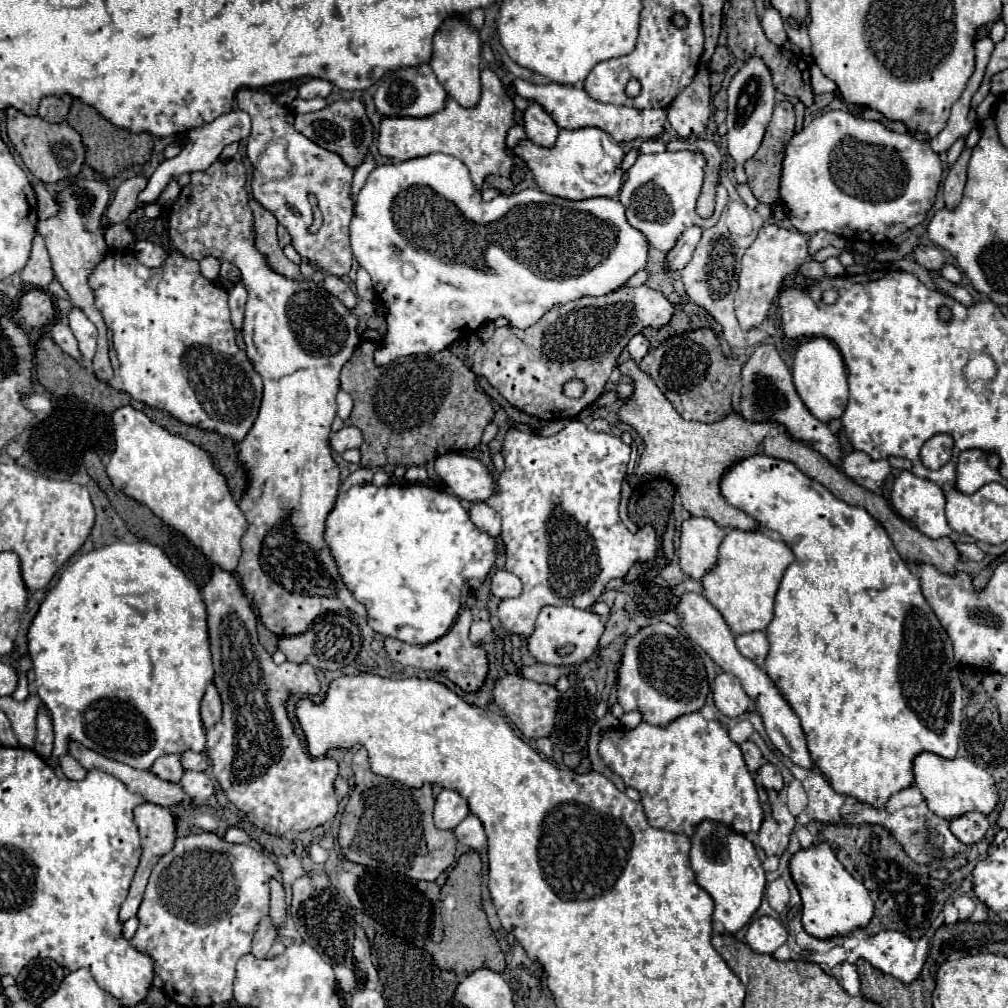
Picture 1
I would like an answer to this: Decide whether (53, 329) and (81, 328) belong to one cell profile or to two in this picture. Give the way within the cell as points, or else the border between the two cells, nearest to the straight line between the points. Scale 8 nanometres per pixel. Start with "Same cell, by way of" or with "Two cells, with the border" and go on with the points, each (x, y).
Two cells, with the border (65, 319), (69, 324), (70, 330), (72, 331), (74, 338), (76, 338), (77, 340), (77, 349), (81, 352), (81, 360)

